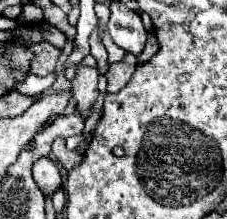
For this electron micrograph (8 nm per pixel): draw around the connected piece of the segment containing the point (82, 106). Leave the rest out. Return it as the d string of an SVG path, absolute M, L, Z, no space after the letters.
M81 68L73 82L75 86L75 110L87 120L89 118L89 112L99 96L99 90L97 90L97 68Z

